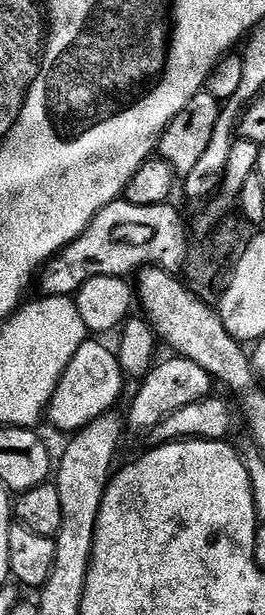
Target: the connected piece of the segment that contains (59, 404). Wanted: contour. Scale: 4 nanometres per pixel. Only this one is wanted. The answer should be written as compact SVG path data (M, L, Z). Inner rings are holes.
M87 339L78 348L76 355L62 372L58 386L50 399L48 406L48 421L58 429L63 429L66 435L81 431L91 425L98 417L111 412L114 403L122 393L122 377L124 371L118 364L118 358L113 348L105 349L101 340Z

